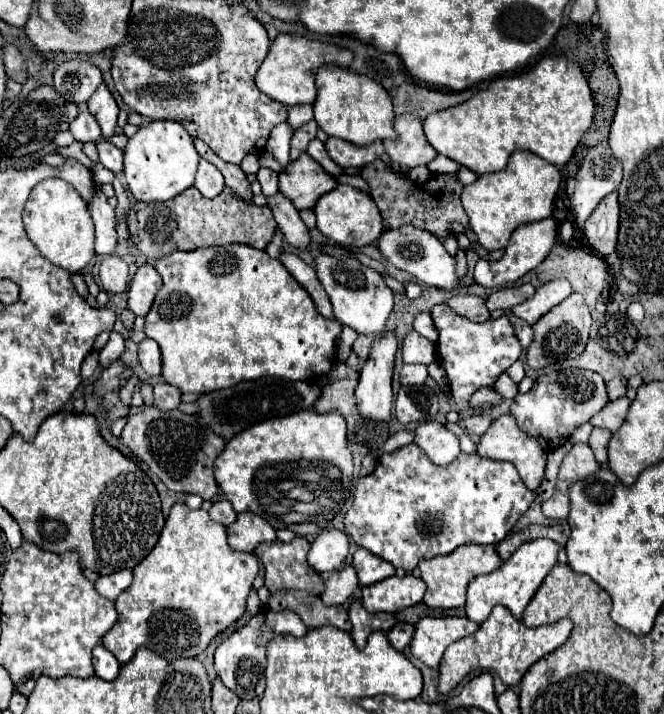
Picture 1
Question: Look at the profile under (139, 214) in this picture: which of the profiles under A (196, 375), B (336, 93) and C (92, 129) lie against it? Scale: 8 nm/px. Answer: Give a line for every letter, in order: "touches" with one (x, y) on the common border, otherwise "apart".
A: touches (212, 245)
B: apart
C: apart

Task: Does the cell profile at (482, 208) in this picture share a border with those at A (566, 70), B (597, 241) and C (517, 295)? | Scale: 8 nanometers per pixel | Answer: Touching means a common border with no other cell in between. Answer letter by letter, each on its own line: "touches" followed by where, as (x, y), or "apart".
A: touches (523, 149)
B: apart
C: apart

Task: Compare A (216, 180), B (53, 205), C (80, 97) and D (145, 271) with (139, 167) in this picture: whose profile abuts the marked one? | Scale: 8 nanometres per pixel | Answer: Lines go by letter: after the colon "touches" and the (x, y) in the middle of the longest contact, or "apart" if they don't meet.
A: touches (196, 172)
B: apart
C: apart
D: apart

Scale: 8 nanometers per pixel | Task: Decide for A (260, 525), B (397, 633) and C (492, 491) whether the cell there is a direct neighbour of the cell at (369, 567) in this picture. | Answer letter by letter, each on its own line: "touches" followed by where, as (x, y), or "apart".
A: apart
B: apart
C: touches (378, 556)

